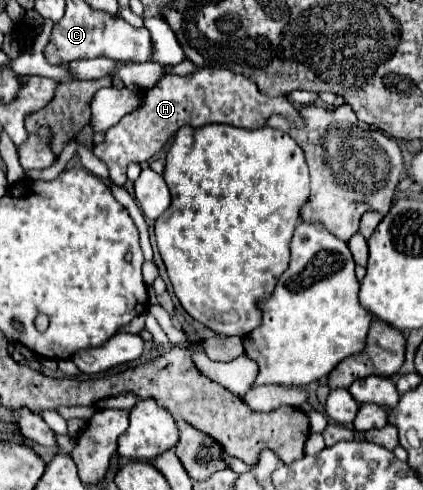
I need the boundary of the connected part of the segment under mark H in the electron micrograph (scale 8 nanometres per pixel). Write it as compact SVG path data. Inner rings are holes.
M197 68L189 76L163 76L155 88L141 92L141 106L111 126L105 132L105 140L93 150L95 156L109 166L111 182L119 186L125 184L125 170L131 162L149 162L185 124L194 128L207 124L231 124L255 130L263 128L271 114L283 114L301 124L297 108L287 98L269 98L261 94L247 76L225 68Z

